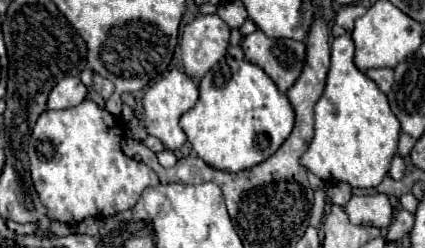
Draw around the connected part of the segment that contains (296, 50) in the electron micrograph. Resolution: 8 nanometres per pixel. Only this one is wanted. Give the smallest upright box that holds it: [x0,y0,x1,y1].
[242,29,306,93]

